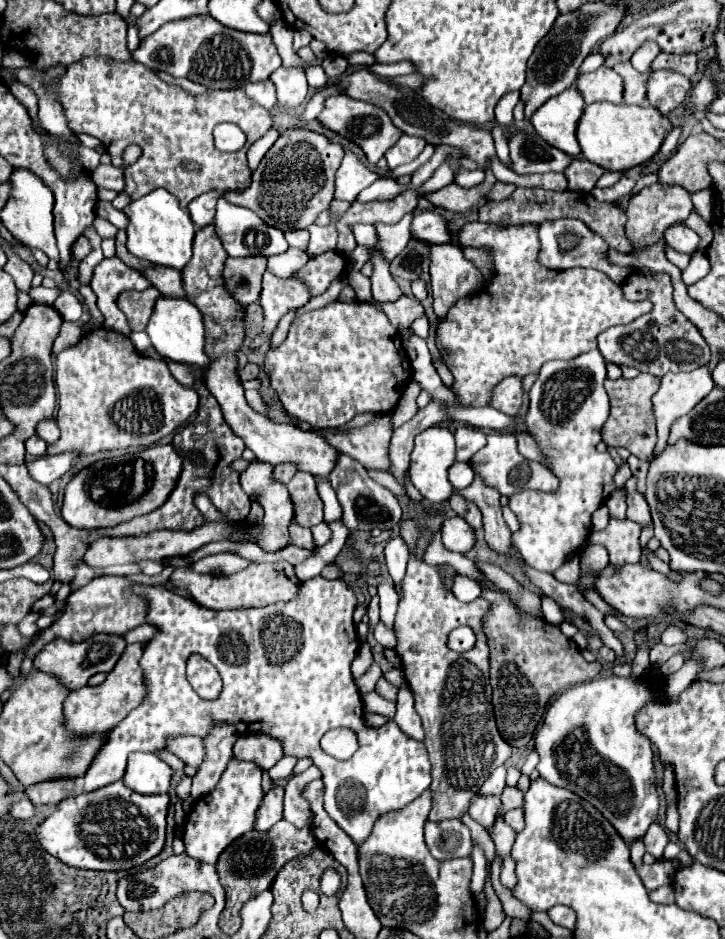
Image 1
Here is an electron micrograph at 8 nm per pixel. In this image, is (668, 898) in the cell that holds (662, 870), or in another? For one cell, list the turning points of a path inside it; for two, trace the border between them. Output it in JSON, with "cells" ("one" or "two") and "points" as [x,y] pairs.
{"cells":"two","points":[[649,893],[651,891],[657,890],[658,888],[661,888],[662,886],[668,884],[673,885]]}

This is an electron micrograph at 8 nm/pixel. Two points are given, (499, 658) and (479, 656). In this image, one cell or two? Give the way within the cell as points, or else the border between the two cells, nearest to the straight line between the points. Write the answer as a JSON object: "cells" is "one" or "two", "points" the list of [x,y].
{"cells":"two","points":[[489,603],[491,603],[491,608],[488,615],[484,618],[483,629],[488,637],[490,649],[489,677],[493,690],[492,704],[494,713]]}

